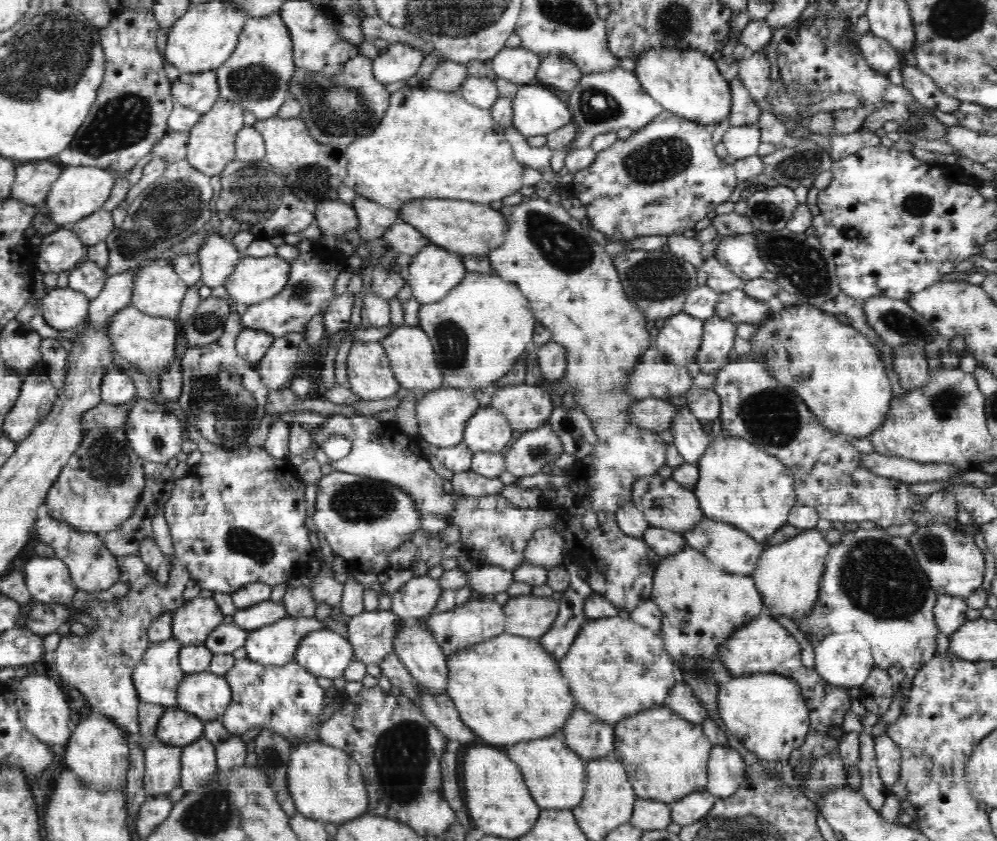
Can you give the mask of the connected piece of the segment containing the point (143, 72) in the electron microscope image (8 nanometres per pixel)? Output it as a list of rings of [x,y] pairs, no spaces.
[[[124,9],[116,18],[108,22],[106,28],[98,29],[105,50],[105,80],[89,110],[89,115],[86,116],[85,124],[77,131],[70,146],[58,154],[58,162],[61,166],[91,166],[127,173],[136,166],[140,158],[152,151],[154,144],[169,130],[167,122],[175,103],[170,80],[164,70],[164,58],[160,54],[162,50],[156,43],[156,33],[159,28],[159,22],[152,10]]]

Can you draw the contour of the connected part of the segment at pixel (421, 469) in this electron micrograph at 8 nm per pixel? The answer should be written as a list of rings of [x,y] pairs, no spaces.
[[[332,413],[326,417],[328,420],[313,431],[313,441],[317,448],[321,448],[324,442],[332,436],[344,436],[352,442],[352,451],[348,453],[348,456],[345,456],[346,458],[331,462],[334,471],[363,475],[398,485],[412,495],[414,505],[421,515],[434,514],[450,522],[449,516],[459,495],[444,492],[442,485],[445,480],[432,470],[429,460],[420,447],[419,437],[410,437],[392,422],[378,422],[378,419],[372,416],[348,417],[341,413]]]

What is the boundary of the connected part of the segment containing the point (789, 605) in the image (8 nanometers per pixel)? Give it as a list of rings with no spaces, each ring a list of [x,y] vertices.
[[[815,528],[802,529],[795,538],[782,544],[766,546],[751,577],[765,604],[765,611],[772,619],[776,619],[776,616],[786,616],[790,620],[800,622],[812,614],[821,592],[822,576],[831,548],[832,545],[826,541],[824,532]]]

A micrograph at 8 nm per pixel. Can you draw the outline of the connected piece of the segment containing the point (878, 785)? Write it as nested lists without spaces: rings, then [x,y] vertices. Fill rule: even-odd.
[[[866,728],[859,733],[859,739],[860,756],[857,766],[861,776],[860,788],[868,804],[880,813],[887,795],[890,794],[890,789],[883,783],[879,773],[874,736]]]

